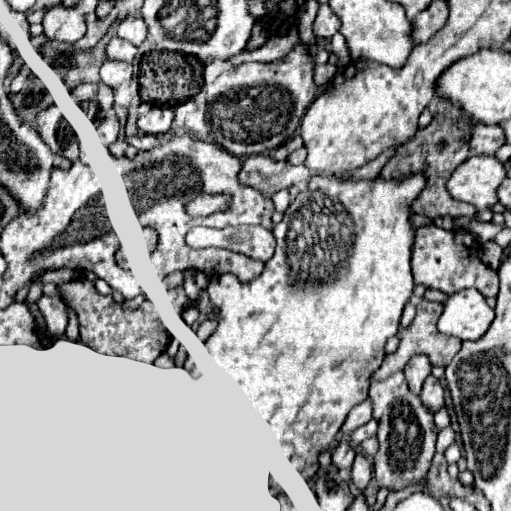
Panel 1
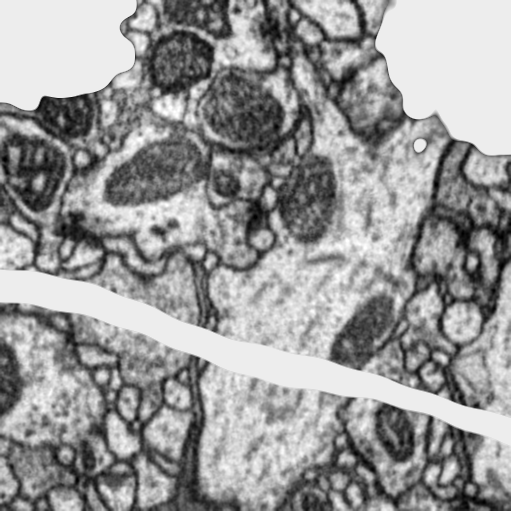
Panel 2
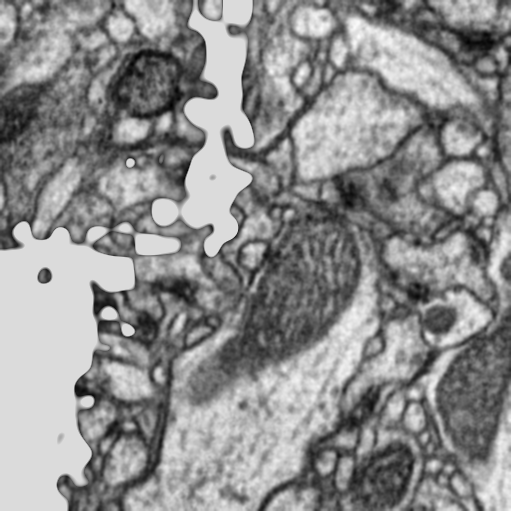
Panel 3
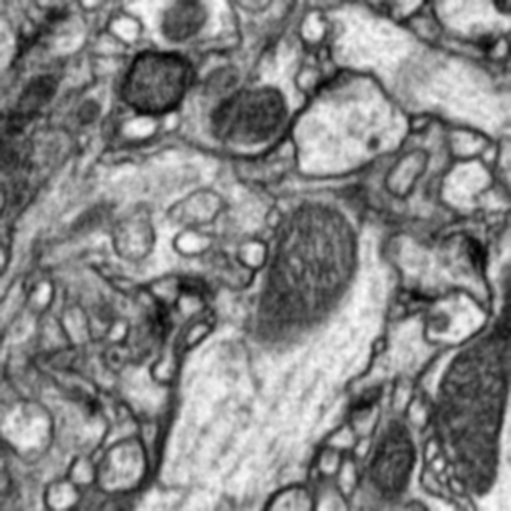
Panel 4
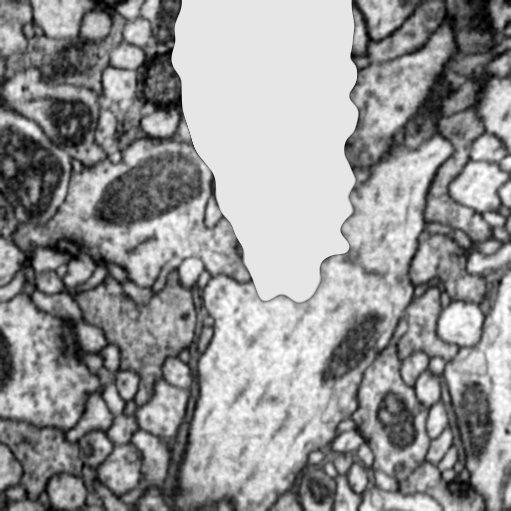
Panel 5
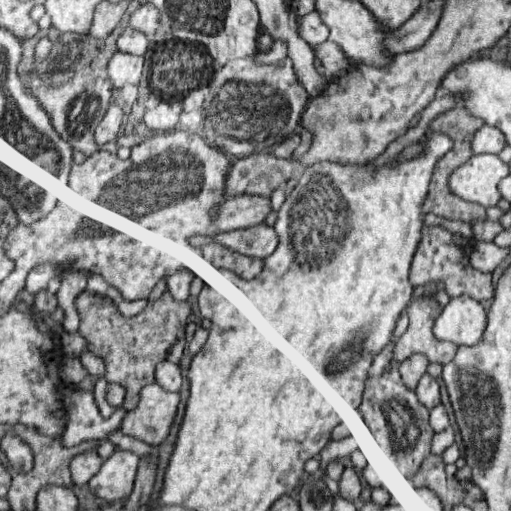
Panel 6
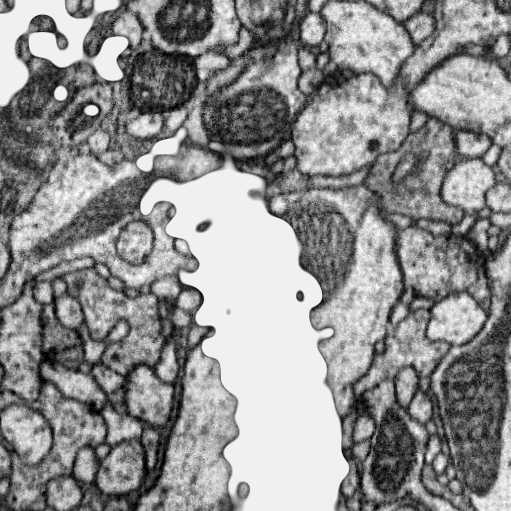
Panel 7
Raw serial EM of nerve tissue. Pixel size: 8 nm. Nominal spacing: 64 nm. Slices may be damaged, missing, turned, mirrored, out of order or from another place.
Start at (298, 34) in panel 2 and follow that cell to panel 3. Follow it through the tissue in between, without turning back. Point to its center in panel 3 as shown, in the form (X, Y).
(309, 22)

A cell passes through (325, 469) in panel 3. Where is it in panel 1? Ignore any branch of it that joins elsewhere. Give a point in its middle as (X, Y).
(343, 456)

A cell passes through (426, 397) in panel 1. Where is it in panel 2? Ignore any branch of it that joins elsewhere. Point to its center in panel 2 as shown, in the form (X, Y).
(433, 376)

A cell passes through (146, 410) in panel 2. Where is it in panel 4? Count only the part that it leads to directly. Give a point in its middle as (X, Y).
(85, 286)

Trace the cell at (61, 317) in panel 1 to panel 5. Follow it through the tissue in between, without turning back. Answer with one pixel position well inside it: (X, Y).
(48, 283)

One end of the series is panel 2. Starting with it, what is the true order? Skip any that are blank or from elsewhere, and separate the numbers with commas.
2, 5, 6, 1, 7, 4, 3

